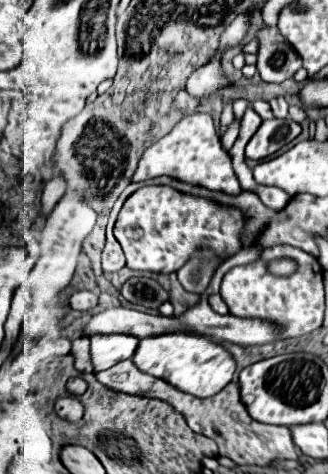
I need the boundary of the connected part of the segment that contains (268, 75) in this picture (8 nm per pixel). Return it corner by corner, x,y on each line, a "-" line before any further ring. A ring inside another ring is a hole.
264,28
258,32
258,72
264,82
284,82
292,78
302,68
302,58
284,40
274,40
272,36
282,36
278,28

